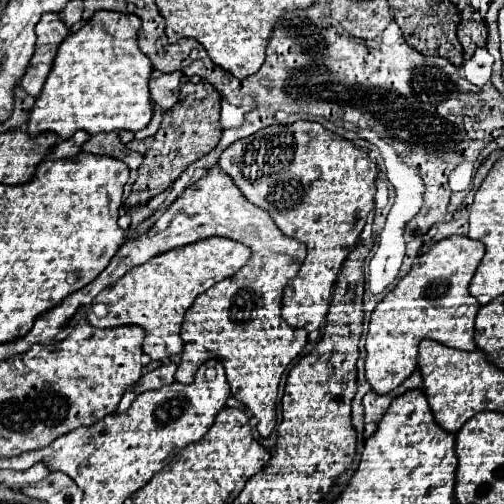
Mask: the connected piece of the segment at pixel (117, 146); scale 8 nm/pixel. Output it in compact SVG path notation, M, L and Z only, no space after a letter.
M101 132L101 134L91 136L91 140L83 146L83 152L119 158L119 160L127 162L131 170L137 170L137 168L141 166L141 162L143 162L143 156L139 156L137 152L131 152L131 150L119 140L117 132Z

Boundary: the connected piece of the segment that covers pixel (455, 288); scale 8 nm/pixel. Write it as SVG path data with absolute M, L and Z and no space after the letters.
M449 236L445 240L435 242L425 254L417 258L417 262L411 266L409 274L397 282L397 286L375 306L369 322L369 334L365 342L365 378L371 384L373 392L387 394L393 388L397 388L405 378L411 376L411 372L417 368L417 354L419 354L419 342L423 338L435 340L439 344L445 344L449 348L467 350L473 352L477 346L473 342L473 322L479 312L479 304L469 294L469 282L485 254L485 246L477 240L471 240L467 236Z

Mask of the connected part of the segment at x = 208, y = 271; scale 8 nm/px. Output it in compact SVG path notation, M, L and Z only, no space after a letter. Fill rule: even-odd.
M217 236L153 256L149 262L133 266L123 278L101 290L87 310L87 322L101 330L127 324L141 326L145 330L142 351L151 360L163 360L181 354L183 340L179 336L179 330L189 306L213 284L233 276L249 260L249 256L251 250L247 246ZM99 304L105 306L103 316L95 310Z

